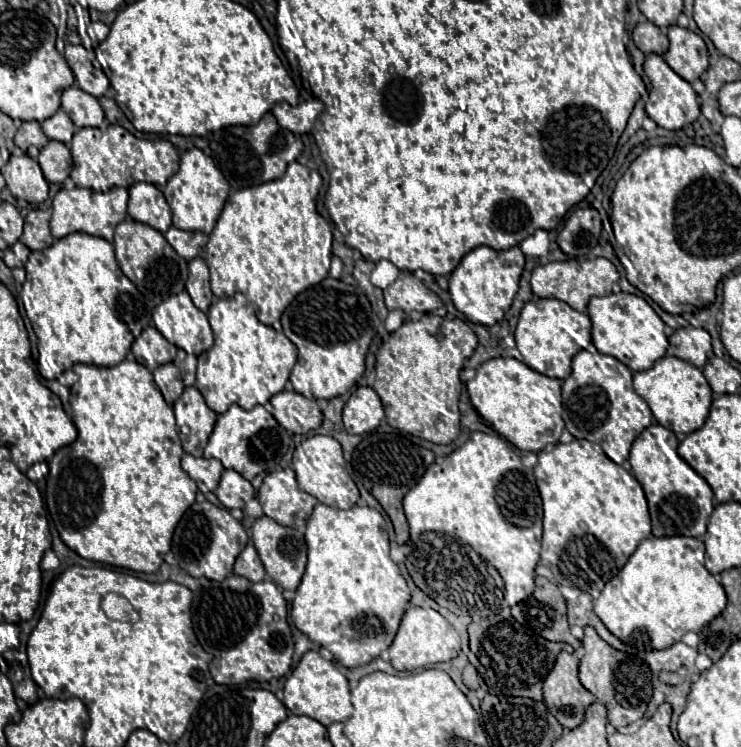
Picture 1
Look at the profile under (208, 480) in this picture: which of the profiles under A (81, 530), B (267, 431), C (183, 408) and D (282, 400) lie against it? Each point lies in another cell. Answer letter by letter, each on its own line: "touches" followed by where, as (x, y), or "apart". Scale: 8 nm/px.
A: touches (187, 473)
B: touches (215, 459)
C: touches (193, 455)
D: apart

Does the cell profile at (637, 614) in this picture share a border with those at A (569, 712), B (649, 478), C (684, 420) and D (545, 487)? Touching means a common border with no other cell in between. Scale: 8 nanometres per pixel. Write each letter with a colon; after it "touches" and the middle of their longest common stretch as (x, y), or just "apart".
A: apart
B: touches (677, 535)
C: apart
D: touches (624, 565)

